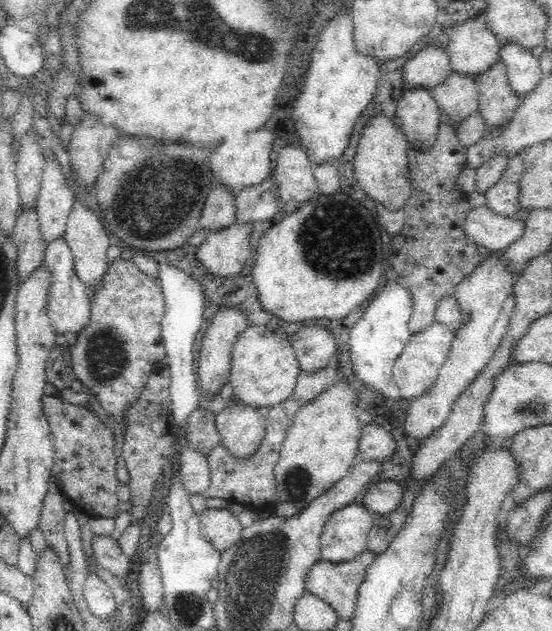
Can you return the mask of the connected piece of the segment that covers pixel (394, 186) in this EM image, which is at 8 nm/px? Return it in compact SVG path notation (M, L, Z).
M375 115L366 121L359 133L357 151L354 156L355 178L366 191L366 201L381 203L388 209L402 209L411 193L409 169L410 143L402 127L395 119L386 115Z

